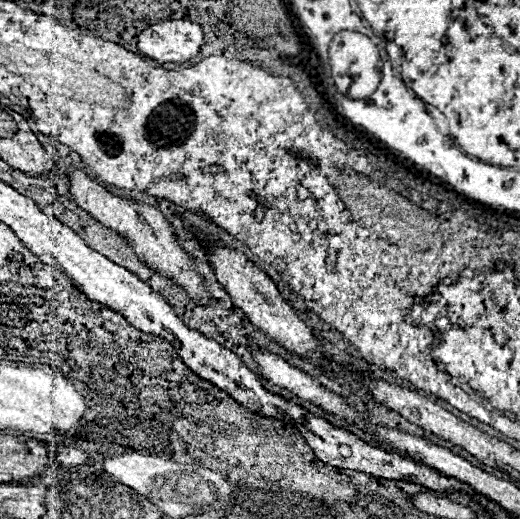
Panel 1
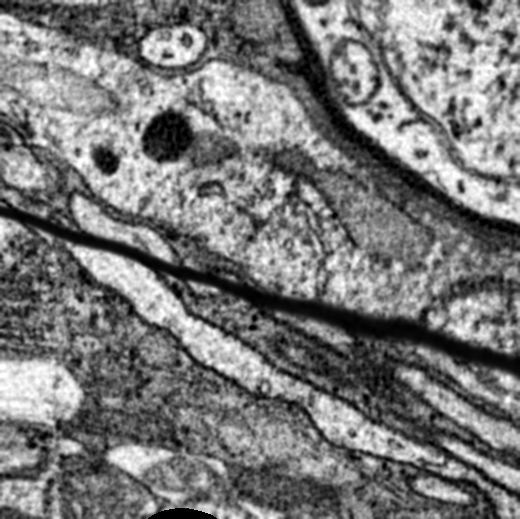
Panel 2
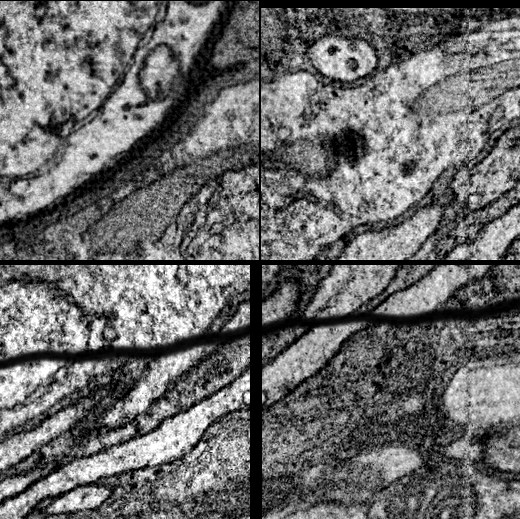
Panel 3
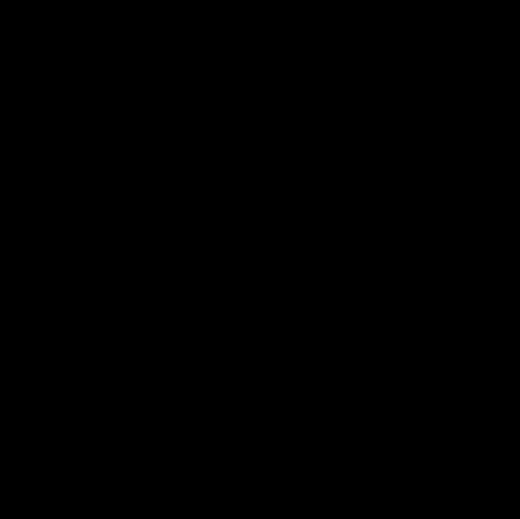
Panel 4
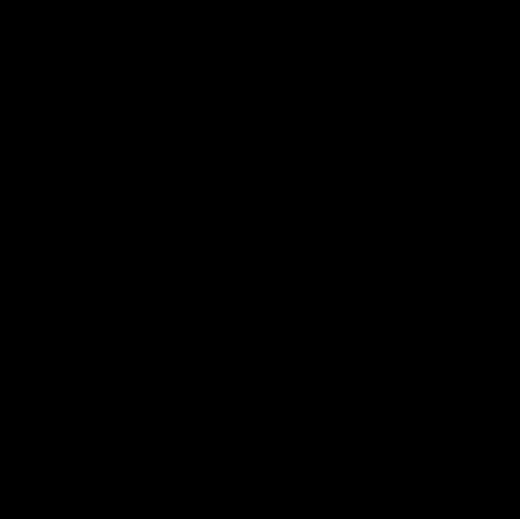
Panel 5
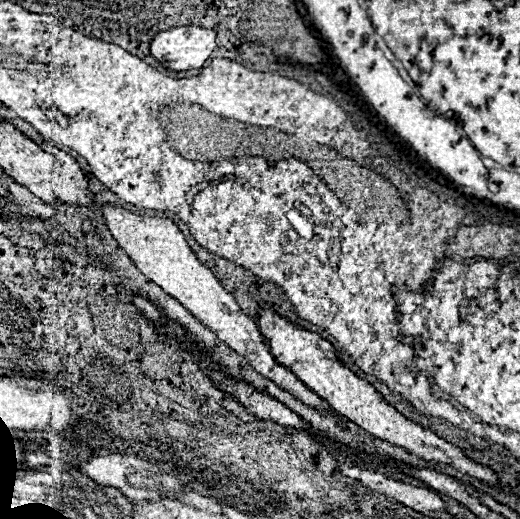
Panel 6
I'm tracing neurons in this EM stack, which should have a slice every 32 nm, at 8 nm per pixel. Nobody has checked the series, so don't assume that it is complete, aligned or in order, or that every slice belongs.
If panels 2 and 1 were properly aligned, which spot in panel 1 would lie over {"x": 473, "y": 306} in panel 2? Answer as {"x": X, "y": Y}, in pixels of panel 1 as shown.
{"x": 480, "y": 285}

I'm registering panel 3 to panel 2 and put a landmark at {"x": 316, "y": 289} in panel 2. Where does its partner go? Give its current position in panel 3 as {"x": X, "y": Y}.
{"x": 186, "y": 285}

